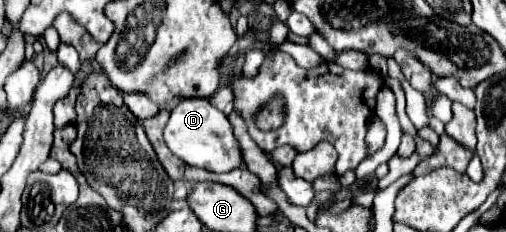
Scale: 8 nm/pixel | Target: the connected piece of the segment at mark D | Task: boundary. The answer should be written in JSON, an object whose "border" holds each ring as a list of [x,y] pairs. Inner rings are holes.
{"border":[[[180,99],[180,103],[170,113],[164,141],[168,149],[190,167],[208,169],[214,173],[230,173],[244,165],[240,145],[228,117],[214,109],[208,99]]]}

